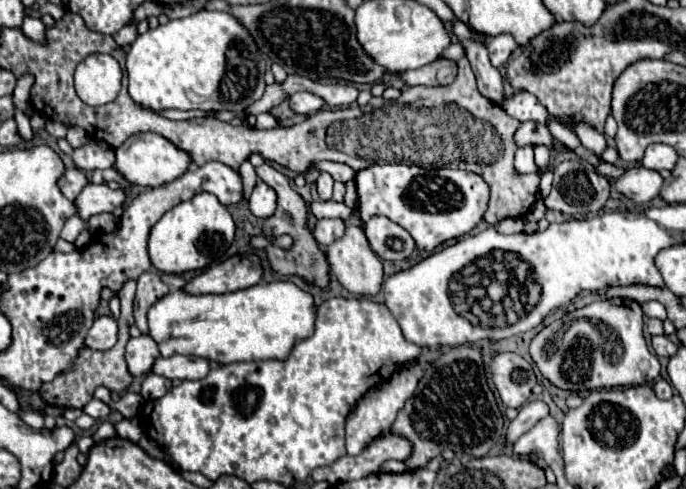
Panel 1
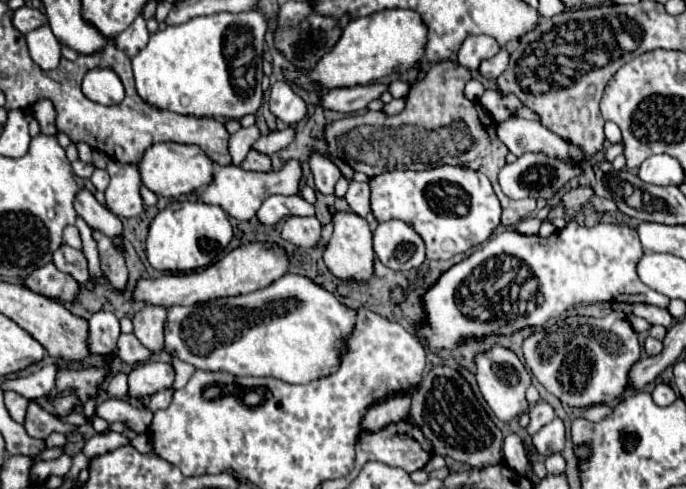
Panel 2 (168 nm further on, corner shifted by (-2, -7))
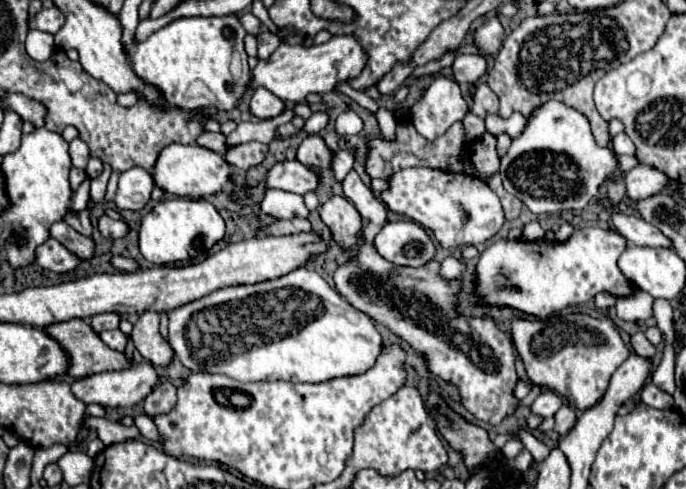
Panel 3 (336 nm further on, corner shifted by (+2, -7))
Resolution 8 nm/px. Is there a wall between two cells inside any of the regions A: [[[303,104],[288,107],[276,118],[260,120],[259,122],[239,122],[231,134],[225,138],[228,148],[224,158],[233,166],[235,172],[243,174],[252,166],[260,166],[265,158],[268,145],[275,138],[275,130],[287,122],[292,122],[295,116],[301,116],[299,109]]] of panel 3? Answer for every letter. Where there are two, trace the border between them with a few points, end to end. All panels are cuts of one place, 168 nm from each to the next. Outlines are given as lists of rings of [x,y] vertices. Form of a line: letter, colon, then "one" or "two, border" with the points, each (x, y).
A: two, border (267, 145), (262, 142), (246, 141), (228, 149)

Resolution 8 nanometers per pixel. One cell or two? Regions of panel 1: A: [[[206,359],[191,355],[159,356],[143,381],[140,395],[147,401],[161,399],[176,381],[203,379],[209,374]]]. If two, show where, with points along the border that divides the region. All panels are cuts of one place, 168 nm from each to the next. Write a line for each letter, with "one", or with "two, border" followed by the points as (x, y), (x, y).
A: two, border (149, 372), (165, 376), (174, 383)

